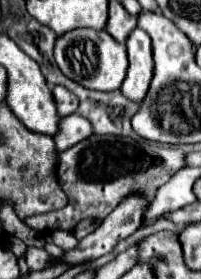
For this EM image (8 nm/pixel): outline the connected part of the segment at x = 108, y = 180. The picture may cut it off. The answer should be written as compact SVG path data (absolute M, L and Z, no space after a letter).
M92 134L72 148L60 152L56 166L56 178L68 196L68 204L62 210L26 218L24 224L36 232L72 232L76 224L86 218L104 220L122 202L122 198L132 192L150 192L152 200L156 190L184 166L184 152L178 148L162 148L150 142L136 142L122 136Z

